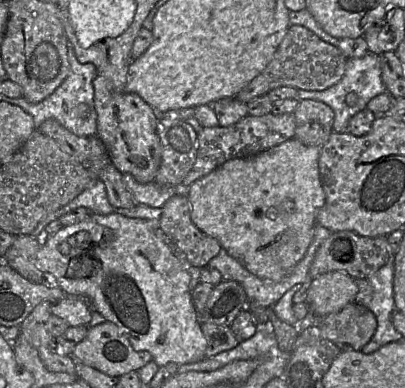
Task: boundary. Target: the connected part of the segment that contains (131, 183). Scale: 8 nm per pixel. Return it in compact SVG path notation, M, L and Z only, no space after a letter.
M124 173L123 181L137 204L142 204L151 208L162 209L164 204L173 196L186 193L181 186L164 185L160 186L154 182L140 183L131 174Z

